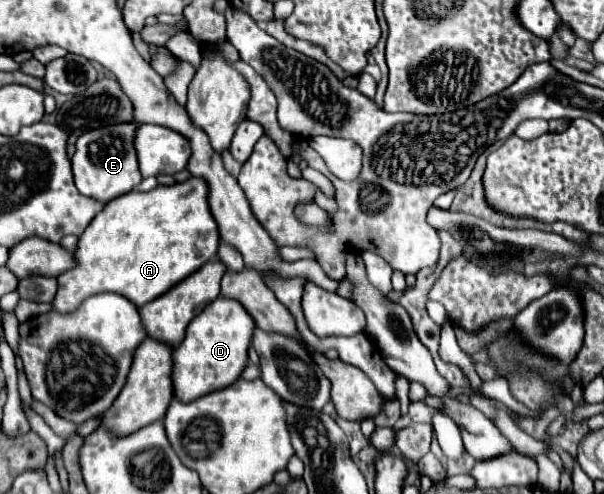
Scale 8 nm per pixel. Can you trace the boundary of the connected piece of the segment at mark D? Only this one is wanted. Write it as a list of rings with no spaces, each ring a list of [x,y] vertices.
[[[217,297],[217,301],[209,303],[191,323],[185,335],[185,341],[173,349],[173,387],[175,397],[179,401],[195,401],[211,391],[225,389],[247,367],[247,351],[255,333],[255,321],[247,313],[247,309],[227,297]]]

